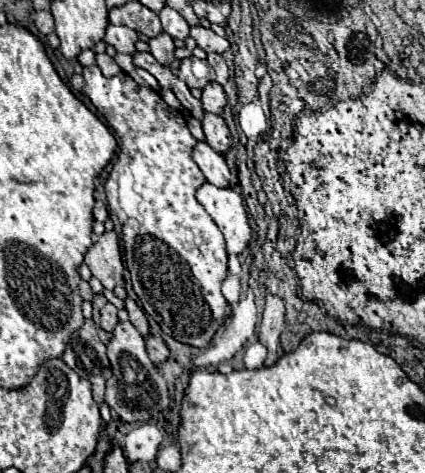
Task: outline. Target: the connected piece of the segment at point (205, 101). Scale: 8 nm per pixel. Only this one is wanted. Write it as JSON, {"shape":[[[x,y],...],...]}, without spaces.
{"shape":[[[210,81],[210,83],[202,89],[202,99],[200,99],[200,101],[202,101],[204,111],[220,115],[222,109],[224,109],[224,105],[226,105],[226,95],[224,95],[222,85],[216,83],[216,81]]]}

